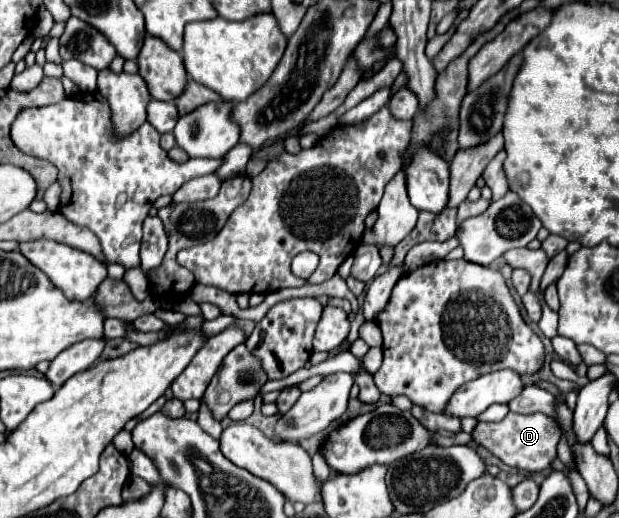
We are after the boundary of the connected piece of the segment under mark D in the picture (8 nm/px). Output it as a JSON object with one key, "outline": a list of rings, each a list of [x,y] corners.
{"outline":[[[508,412],[508,416],[500,422],[478,422],[472,430],[472,440],[484,446],[488,452],[492,452],[496,458],[500,458],[504,464],[526,470],[526,472],[540,472],[550,468],[550,462],[556,458],[556,442],[560,438],[560,428],[556,422],[544,414],[514,414]]]}

